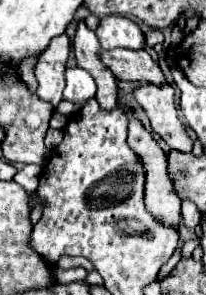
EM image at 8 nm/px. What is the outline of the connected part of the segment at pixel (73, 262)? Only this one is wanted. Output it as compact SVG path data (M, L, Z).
M62 255L58 261L56 261L56 267L58 269L72 269L72 267L84 267L86 271L90 271L90 269L94 269L92 267L92 263L88 261L88 259L84 259L84 257L70 257L70 255Z

